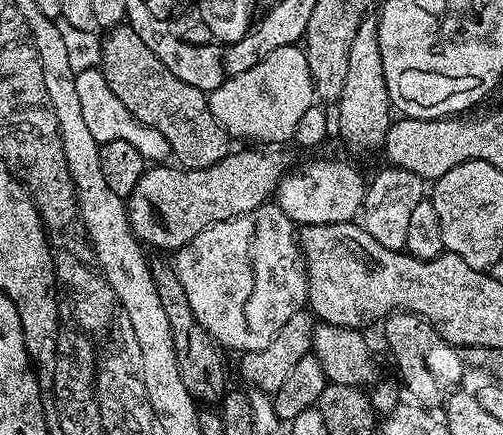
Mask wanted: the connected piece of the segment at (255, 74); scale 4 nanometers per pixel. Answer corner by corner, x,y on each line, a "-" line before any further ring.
292,44
291,46
279,46
279,50
271,50
271,54
267,54
267,58
263,58
263,62
259,62
255,66
251,66
251,70
243,70
243,74
235,74
234,76
227,77
223,82
223,86
219,86
213,92
208,93
208,97
209,109
211,110
211,114
215,114
215,122
219,122
219,126
223,126
225,133
234,141
249,140
245,142
256,142
261,146
281,146
286,143
284,140
292,141
297,134
299,118
303,118
303,113
305,113
305,111
307,111
315,102
313,79
311,78
311,70
307,66
304,47

